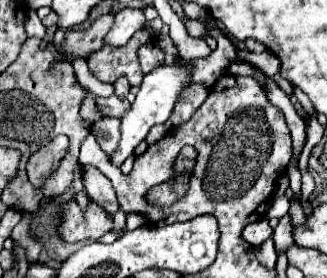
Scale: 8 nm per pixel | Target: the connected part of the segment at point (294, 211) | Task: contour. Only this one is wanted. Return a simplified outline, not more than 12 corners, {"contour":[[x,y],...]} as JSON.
{"contour":[[291,197],[289,217],[293,229],[305,221],[303,207],[297,197]]}

